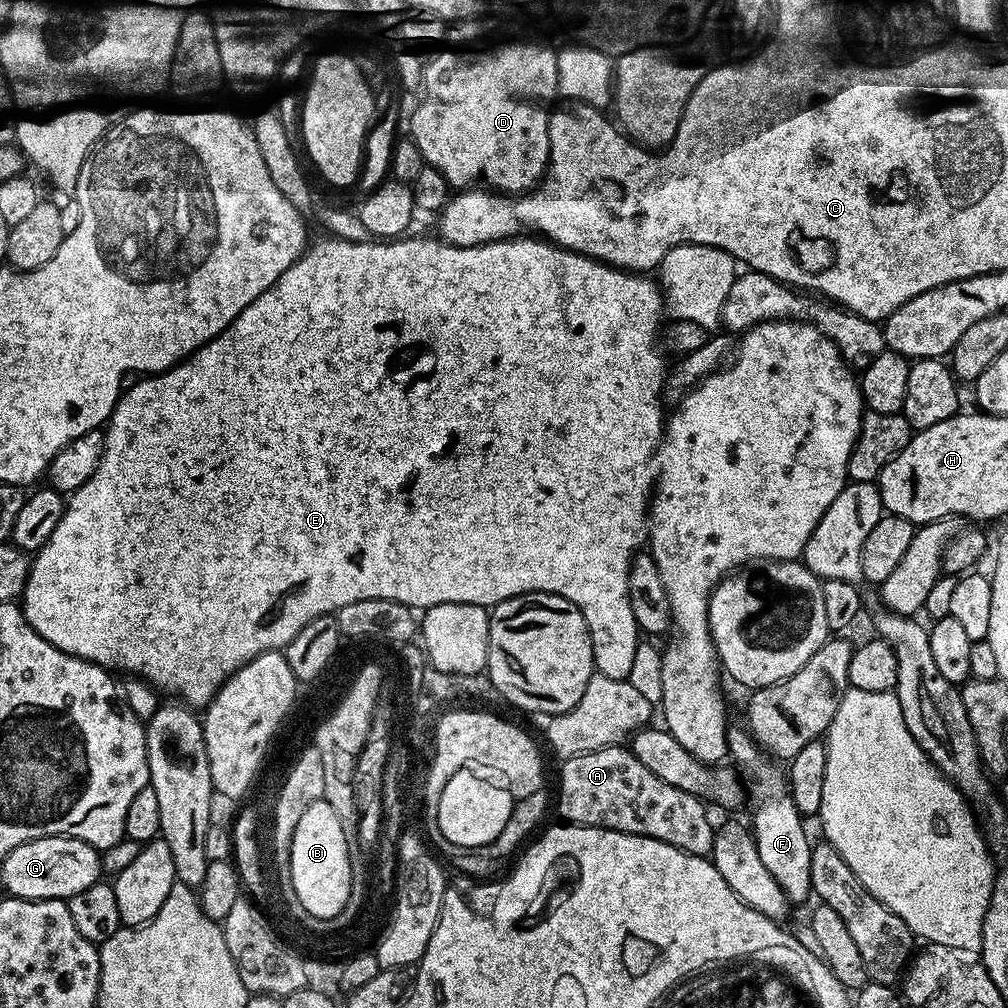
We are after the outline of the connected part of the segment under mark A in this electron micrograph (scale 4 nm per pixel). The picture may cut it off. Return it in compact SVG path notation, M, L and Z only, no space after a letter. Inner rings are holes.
M631 747L580 753L565 759L560 766L560 812L568 824L649 836L695 856L707 857L711 853L714 824L708 821L709 809L704 801L678 790L678 786L670 786L670 782L662 782L658 774L646 770L634 758Z

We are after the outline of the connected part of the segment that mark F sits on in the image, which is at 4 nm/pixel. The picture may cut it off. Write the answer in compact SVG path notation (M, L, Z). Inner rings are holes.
M732 726L728 729L728 756L742 773L747 795L756 796L756 809L752 812L750 829L757 842L758 855L766 870L785 892L785 898L793 905L800 904L807 896L813 895L810 882L813 841L808 840L808 832L804 829L805 821L792 801L785 769L780 769L781 765L756 743L751 732L740 728Z

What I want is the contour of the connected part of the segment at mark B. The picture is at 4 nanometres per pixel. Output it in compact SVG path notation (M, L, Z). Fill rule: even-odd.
M324 799L306 806L306 814L294 829L290 846L290 874L294 880L294 894L316 919L334 919L343 911L351 890L350 854L347 853L348 839L342 822L334 809Z

